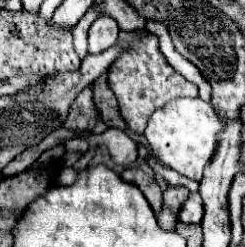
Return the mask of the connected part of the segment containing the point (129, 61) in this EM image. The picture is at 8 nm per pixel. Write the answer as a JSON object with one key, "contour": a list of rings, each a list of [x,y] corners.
{"contour":[[[137,30],[137,32],[119,32],[117,46],[121,46],[121,54],[109,68],[109,88],[113,90],[115,98],[119,100],[121,114],[125,122],[131,126],[135,134],[143,134],[147,118],[167,102],[187,96],[197,98],[197,86],[177,74],[163,58],[157,46],[157,36]]]}

